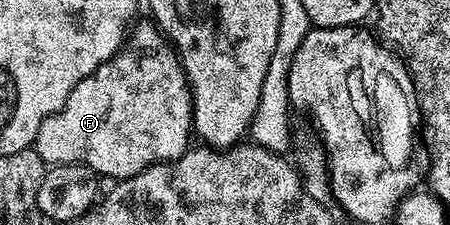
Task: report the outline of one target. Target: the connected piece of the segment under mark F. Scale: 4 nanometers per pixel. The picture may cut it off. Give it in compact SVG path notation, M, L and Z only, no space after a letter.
M137 22L129 29L127 43L103 66L99 66L87 78L71 90L67 102L55 114L51 114L39 126L35 150L47 166L58 164L86 164L98 177L110 176L110 181L126 180L139 174L152 164L164 164L166 160L178 160L190 147L193 132L193 103L185 82L181 60L156 23Z

